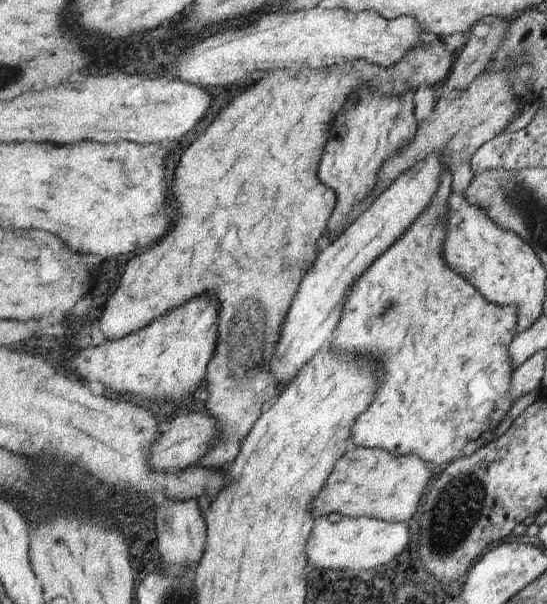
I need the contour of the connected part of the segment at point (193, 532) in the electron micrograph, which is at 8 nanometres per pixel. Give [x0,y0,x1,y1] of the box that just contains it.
[156,498,208,570]

